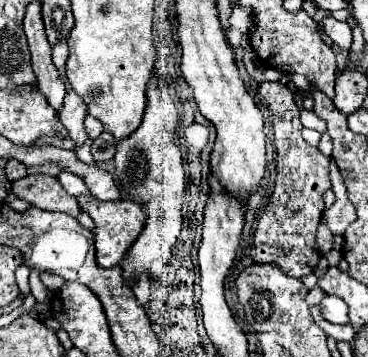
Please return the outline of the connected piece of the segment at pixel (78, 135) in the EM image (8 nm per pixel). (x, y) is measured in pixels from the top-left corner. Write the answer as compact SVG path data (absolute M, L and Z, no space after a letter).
M69 90L65 94L65 102L63 102L61 110L59 110L59 120L69 130L69 138L75 140L77 146L83 146L83 142L87 140L85 126L83 126L85 116L87 116L85 102L73 90Z

